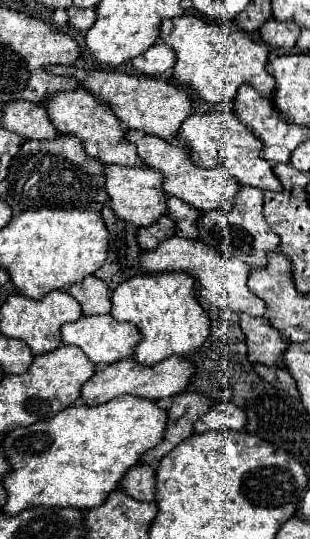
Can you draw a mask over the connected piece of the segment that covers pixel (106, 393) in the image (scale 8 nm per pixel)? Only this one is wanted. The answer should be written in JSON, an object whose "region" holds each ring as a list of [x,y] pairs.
{"region":[[[168,357],[156,365],[140,365],[138,361],[124,359],[118,363],[112,363],[104,369],[98,369],[90,381],[84,383],[82,387],[82,399],[86,405],[98,405],[106,403],[110,399],[116,399],[120,395],[138,395],[146,399],[162,399],[162,397],[172,397],[178,395],[186,389],[190,383],[190,377],[194,375],[194,363],[188,357]]]}

